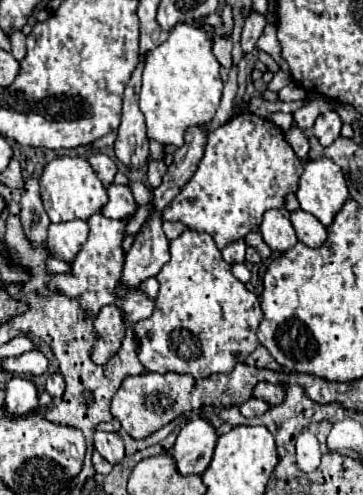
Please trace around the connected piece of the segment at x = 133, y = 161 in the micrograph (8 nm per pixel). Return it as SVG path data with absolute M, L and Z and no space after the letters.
M142 58L126 86L124 106L122 106L122 124L118 128L118 138L114 142L116 158L128 168L140 170L148 162L148 138L144 114L138 108L138 90L142 80Z

